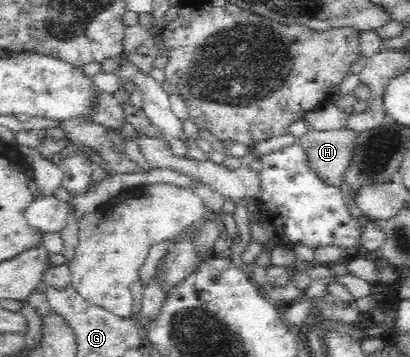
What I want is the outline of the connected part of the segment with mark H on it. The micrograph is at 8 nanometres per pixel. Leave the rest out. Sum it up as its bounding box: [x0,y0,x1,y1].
[293,127,357,186]

